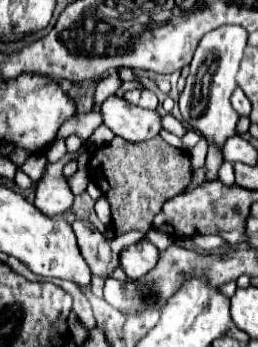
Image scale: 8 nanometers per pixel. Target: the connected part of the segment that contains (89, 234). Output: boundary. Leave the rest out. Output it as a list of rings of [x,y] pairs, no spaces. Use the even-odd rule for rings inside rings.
[[[75,220],[71,226],[77,236],[77,244],[81,248],[85,262],[89,264],[91,272],[97,276],[109,276],[115,268],[119,268],[121,248],[135,244],[135,242],[143,240],[143,236],[145,236],[145,232],[131,230],[129,234],[123,234],[119,238],[105,240],[89,222]]]

